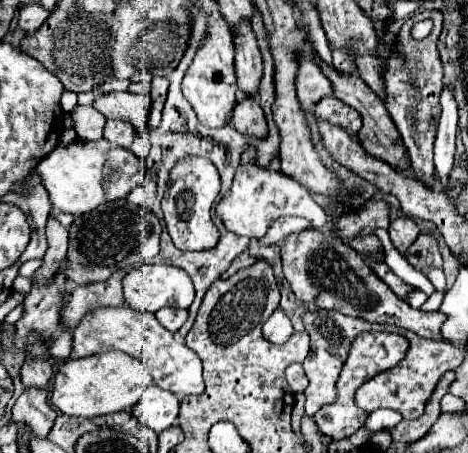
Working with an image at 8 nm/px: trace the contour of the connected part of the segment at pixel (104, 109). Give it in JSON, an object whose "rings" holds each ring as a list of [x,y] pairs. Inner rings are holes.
{"rings":[[[131,92],[97,94],[97,98],[93,100],[93,108],[99,110],[105,118],[131,122],[135,126],[135,130],[141,134],[147,128],[151,96],[149,94],[131,94]]]}

